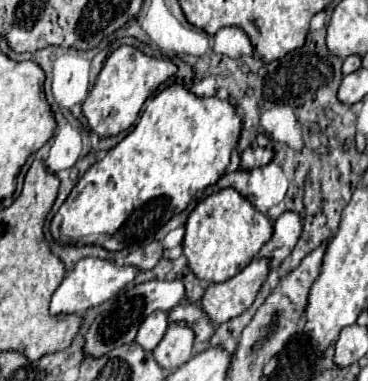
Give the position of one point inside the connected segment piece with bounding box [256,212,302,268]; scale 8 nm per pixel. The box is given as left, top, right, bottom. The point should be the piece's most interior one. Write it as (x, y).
(287, 228)

